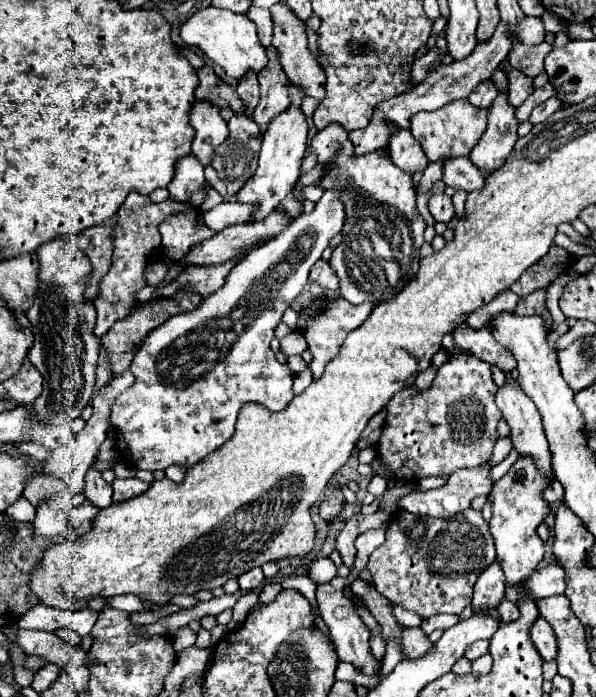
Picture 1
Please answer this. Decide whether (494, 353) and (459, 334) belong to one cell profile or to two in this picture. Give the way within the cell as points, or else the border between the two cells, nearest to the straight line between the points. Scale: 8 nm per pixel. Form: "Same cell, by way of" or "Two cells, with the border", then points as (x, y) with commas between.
Same cell, by way of (494, 350)

